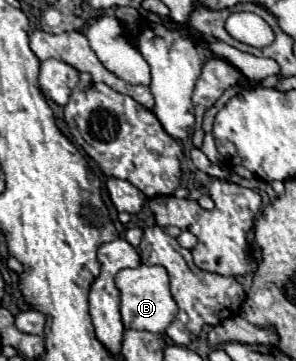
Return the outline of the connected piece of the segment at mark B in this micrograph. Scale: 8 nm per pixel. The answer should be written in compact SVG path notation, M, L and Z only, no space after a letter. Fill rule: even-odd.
M140 265L136 269L122 269L116 275L116 285L120 289L120 313L124 329L138 329L150 333L164 333L166 327L174 321L178 305L170 293L168 273L160 265Z

